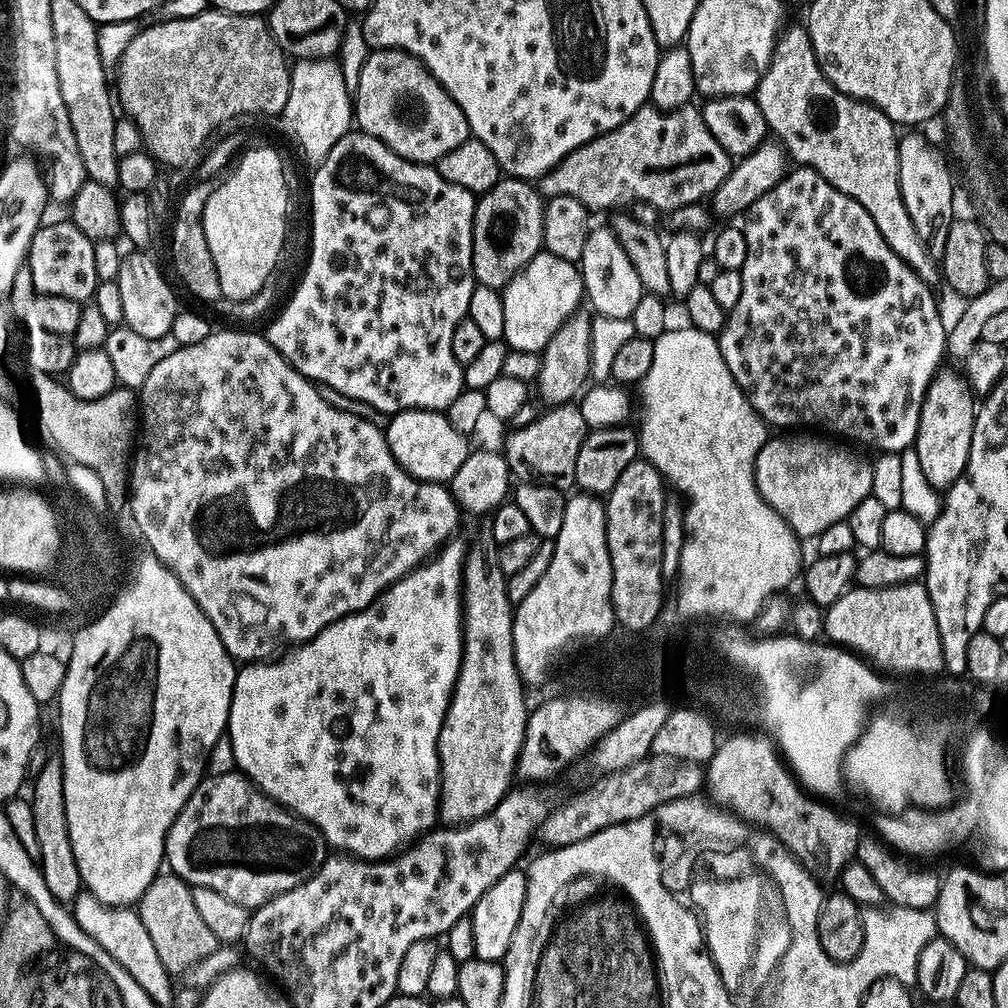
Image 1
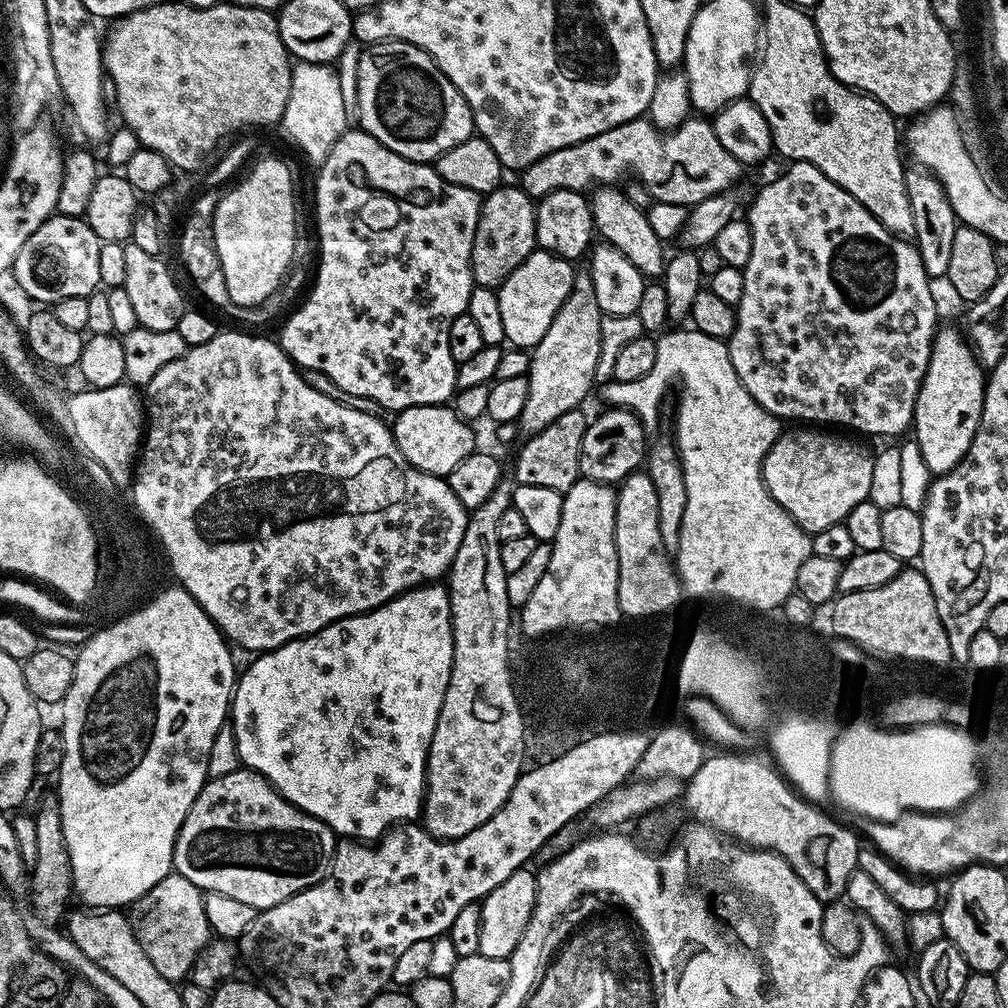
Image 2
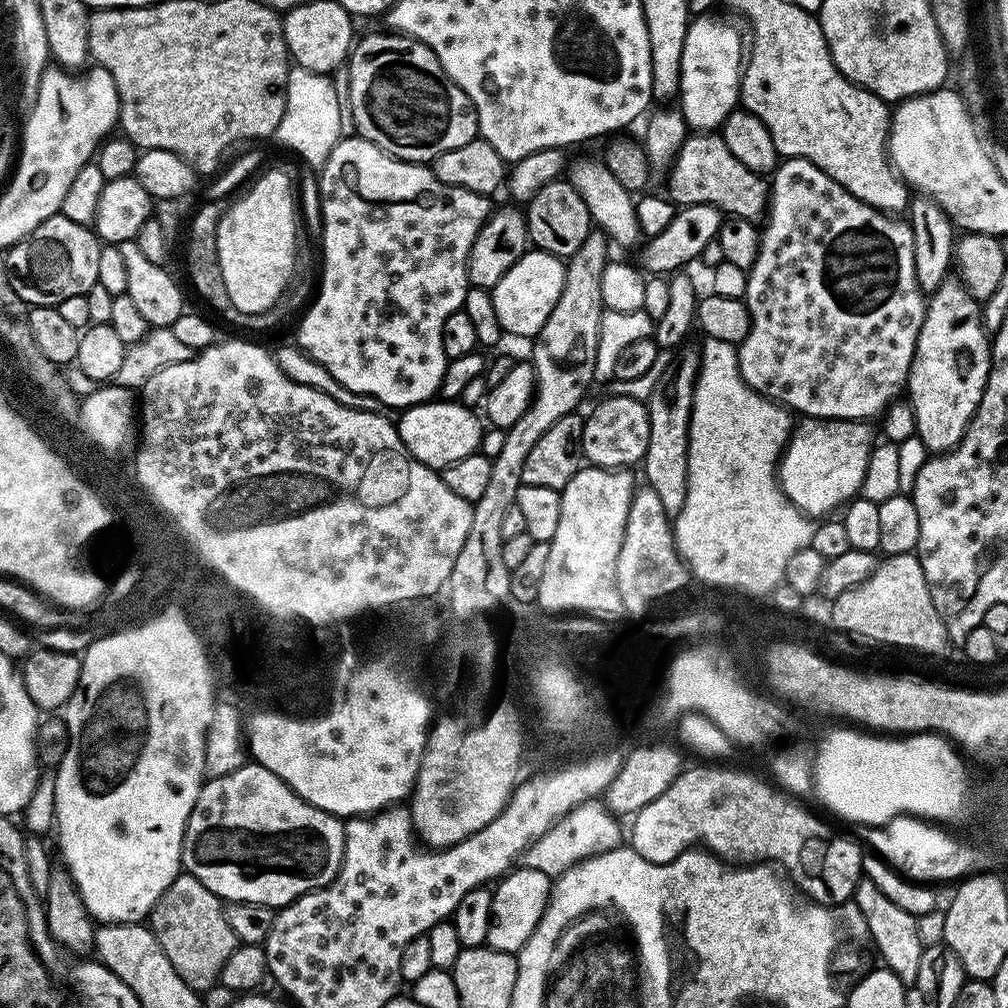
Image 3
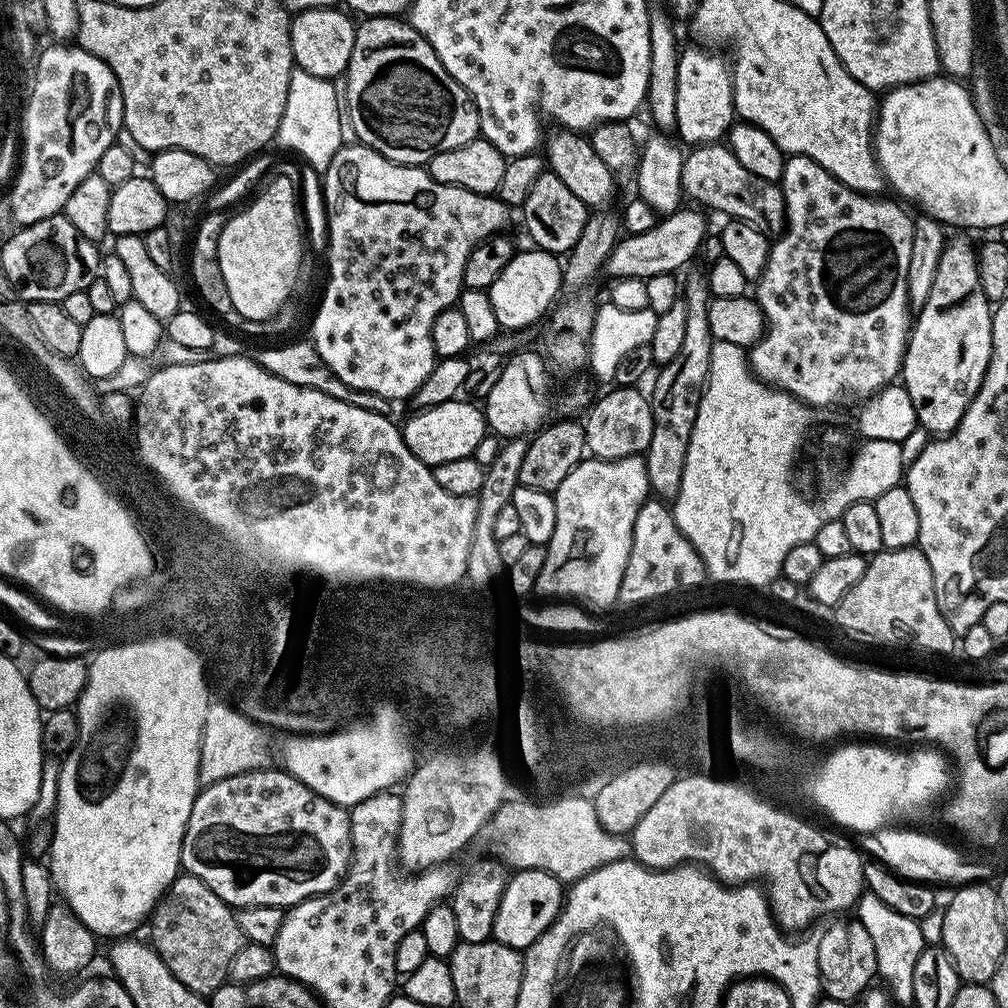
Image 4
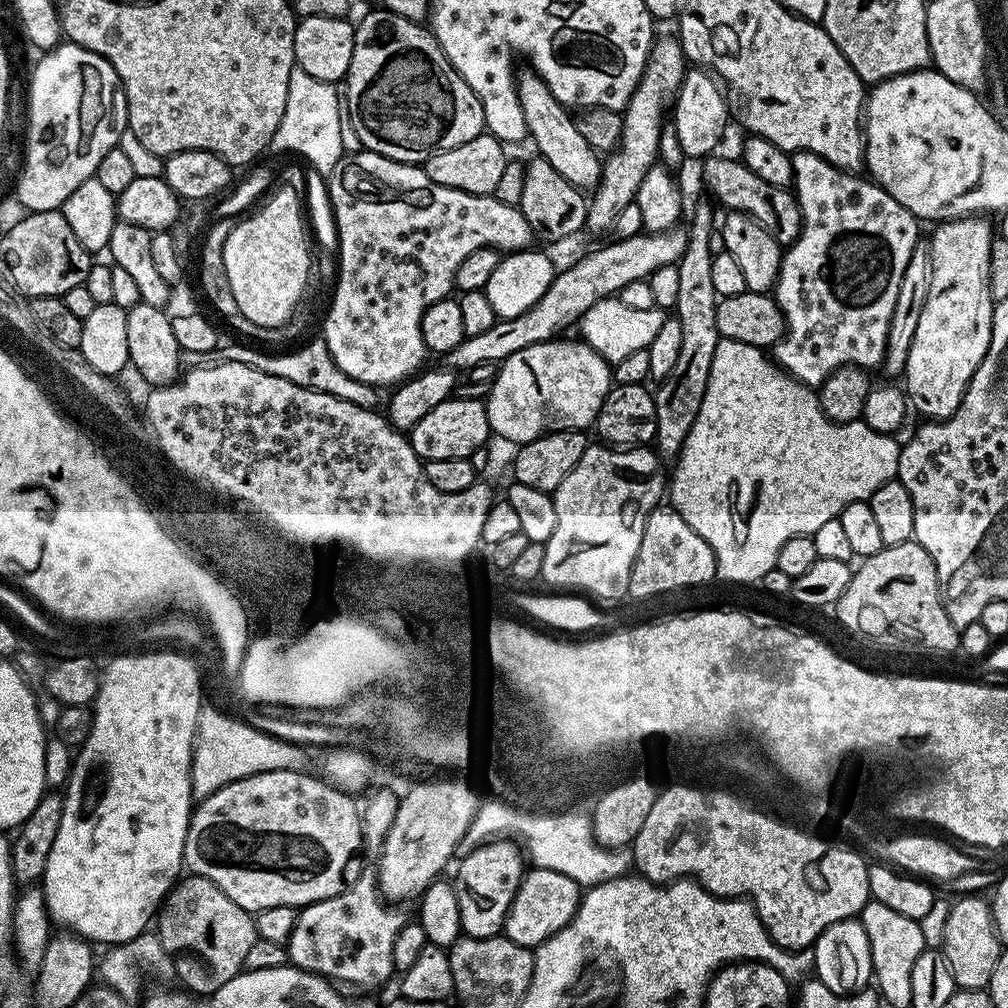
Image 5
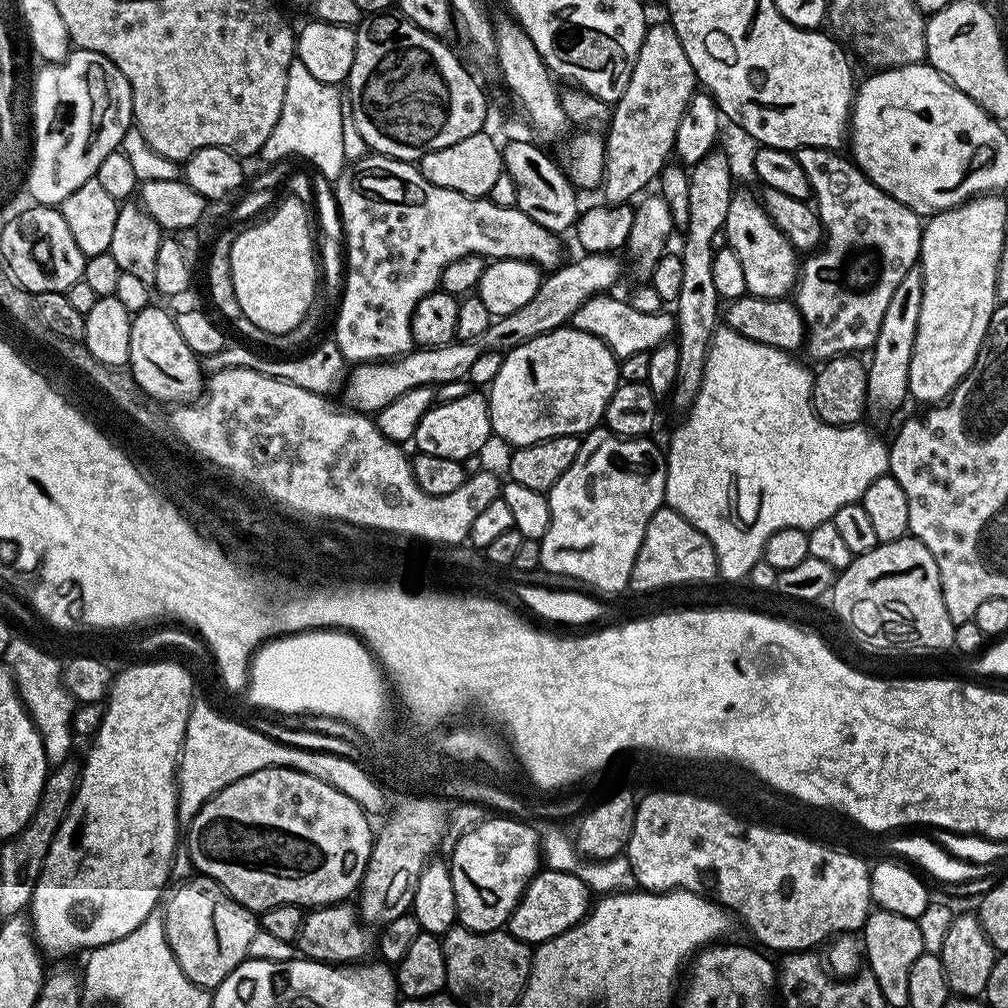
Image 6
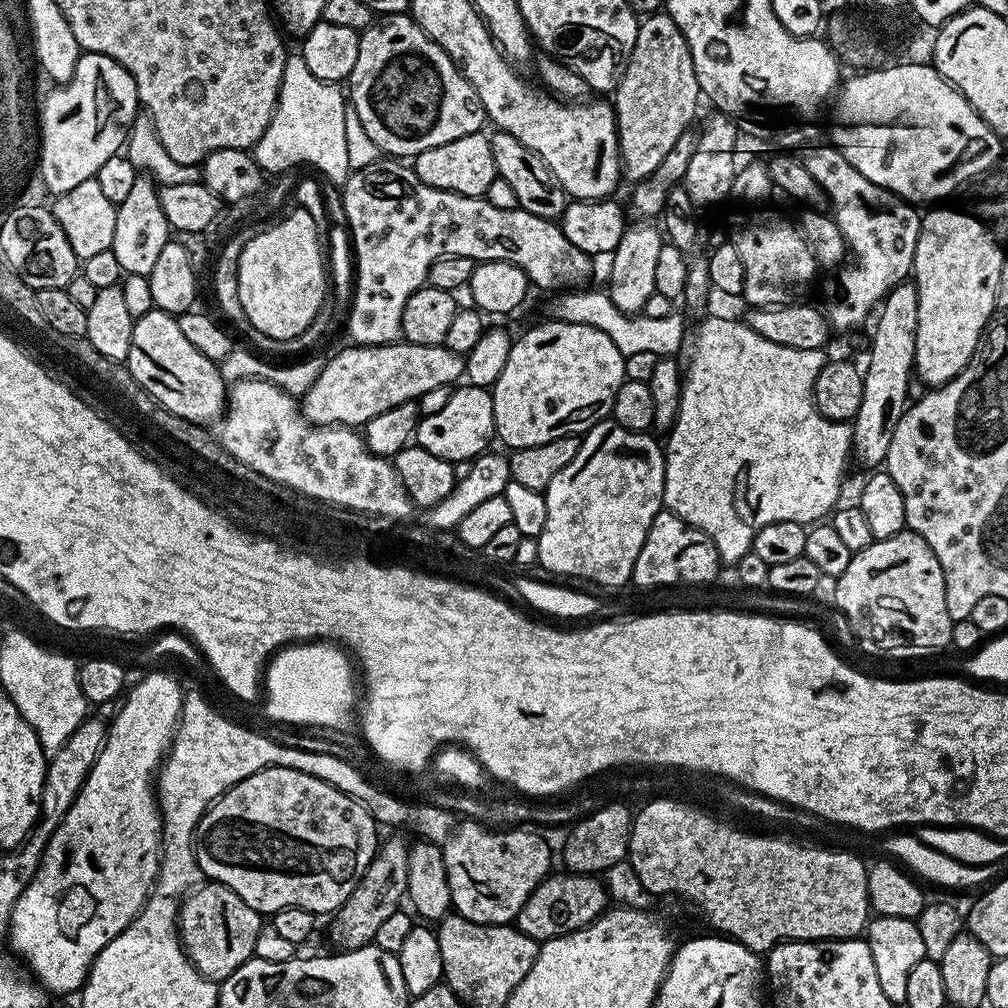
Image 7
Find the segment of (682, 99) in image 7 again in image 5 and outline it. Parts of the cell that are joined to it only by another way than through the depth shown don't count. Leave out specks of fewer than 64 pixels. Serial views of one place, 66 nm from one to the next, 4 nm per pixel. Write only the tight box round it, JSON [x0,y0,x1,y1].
[584,35,686,232]

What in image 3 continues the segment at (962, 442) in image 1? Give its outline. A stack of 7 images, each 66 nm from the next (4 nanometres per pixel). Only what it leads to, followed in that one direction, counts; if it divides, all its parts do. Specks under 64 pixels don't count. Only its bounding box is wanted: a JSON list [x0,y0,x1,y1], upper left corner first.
[906,278,992,453]

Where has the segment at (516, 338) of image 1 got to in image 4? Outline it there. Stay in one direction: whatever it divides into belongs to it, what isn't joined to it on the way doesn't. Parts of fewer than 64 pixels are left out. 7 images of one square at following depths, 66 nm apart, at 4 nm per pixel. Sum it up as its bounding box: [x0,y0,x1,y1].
[486,251,561,329]

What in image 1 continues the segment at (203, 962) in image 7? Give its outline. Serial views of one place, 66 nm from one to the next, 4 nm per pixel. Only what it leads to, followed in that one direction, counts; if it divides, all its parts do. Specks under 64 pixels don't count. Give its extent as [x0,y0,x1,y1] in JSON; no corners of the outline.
[138,874,218,974]

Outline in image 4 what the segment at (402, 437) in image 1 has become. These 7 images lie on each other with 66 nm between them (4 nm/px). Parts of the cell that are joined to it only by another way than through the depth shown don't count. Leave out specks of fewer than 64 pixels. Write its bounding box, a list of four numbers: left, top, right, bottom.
[402,398,486,466]

